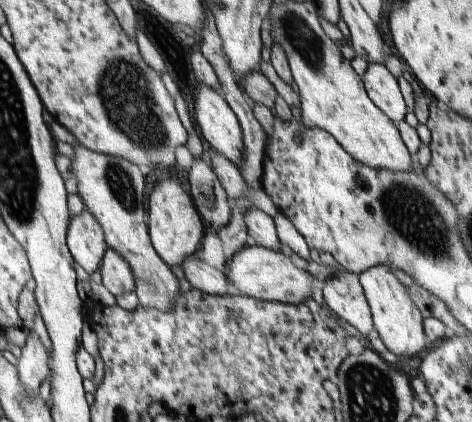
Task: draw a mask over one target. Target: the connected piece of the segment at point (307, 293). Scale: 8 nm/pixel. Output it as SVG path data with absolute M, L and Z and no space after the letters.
M256 244L246 245L243 250L238 250L232 256L232 260L225 263L223 267L231 286L240 295L265 301L288 301L290 304L299 304L304 302L304 298L312 296L312 286L314 286L312 274L294 266L292 260L282 251L270 250Z

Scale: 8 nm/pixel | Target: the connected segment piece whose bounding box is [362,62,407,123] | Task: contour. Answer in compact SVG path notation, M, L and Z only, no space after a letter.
M376 62L368 65L366 74L362 77L372 102L375 102L375 105L387 114L392 122L402 121L407 111L397 78L384 64L376 64Z

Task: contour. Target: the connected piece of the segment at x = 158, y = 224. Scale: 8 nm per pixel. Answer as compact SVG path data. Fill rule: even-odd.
M164 179L154 187L148 200L148 226L151 228L152 242L169 267L180 266L190 254L198 250L204 236L204 224L190 200L176 180Z

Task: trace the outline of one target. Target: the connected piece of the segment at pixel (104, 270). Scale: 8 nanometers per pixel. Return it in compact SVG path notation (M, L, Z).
M106 248L102 258L100 272L103 285L115 297L135 290L135 272L118 250Z

